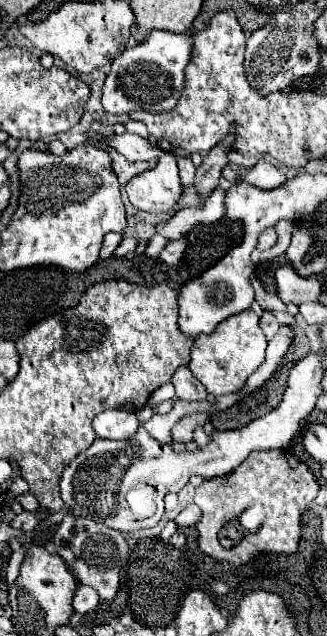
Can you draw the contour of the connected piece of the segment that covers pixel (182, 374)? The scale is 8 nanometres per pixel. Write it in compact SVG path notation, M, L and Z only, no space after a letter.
M181 366L173 374L171 382L175 386L175 394L179 400L197 402L197 400L205 400L205 396L207 396L207 390L203 388L203 384L199 380L195 380L195 376L191 374L191 370L187 366Z

